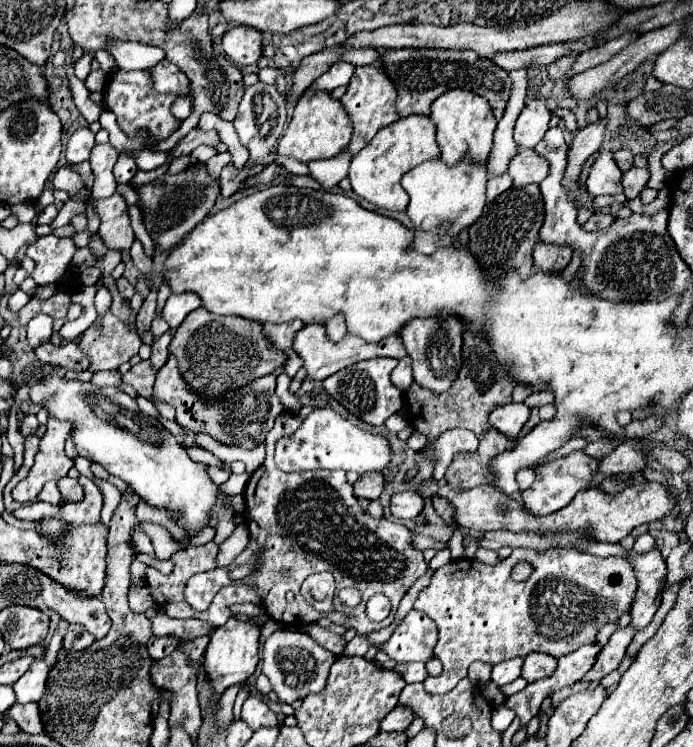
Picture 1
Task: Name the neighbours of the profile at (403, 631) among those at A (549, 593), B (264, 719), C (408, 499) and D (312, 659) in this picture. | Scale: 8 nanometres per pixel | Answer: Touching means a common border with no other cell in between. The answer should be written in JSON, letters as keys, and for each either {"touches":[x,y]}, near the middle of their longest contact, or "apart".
{"A":{"touches":[434,624]},"B":"apart","C":"apart","D":"apart"}

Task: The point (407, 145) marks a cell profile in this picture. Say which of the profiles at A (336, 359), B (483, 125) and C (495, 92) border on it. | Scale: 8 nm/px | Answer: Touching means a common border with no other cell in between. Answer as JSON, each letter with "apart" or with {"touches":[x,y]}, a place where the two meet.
{"A":"apart","B":{"touches":[435,135]},"C":{"touches":[415,113]}}

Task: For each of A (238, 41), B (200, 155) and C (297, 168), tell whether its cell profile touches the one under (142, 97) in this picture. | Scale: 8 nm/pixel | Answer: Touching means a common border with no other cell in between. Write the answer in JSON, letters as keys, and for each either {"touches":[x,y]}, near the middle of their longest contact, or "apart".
{"A":"apart","B":"apart","C":"apart"}

